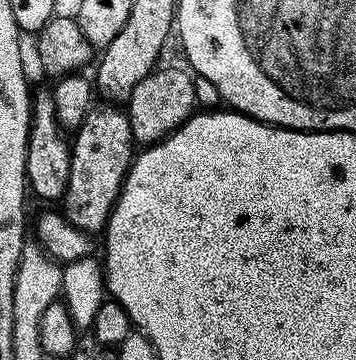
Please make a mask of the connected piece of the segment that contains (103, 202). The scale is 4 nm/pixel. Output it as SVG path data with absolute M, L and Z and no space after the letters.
M97 102L90 108L87 118L75 129L77 136L71 140L70 177L67 180L66 192L63 197L63 215L80 231L88 234L104 233L109 225L109 216L121 196L121 188L125 184L125 176L135 155L135 141L132 136L131 122L124 107L113 102Z

